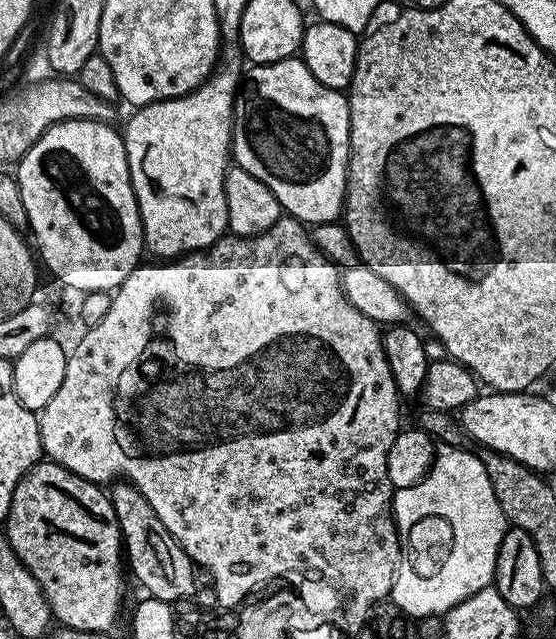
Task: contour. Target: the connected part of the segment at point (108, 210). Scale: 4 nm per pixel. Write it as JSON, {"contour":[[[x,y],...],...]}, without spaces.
{"contour":[[[66,119],[64,123],[53,124],[17,164],[21,201],[25,201],[29,231],[39,242],[38,254],[41,259],[43,254],[48,269],[65,286],[78,293],[114,292],[140,266],[139,254],[145,251],[123,136],[115,129],[95,119]]]}

